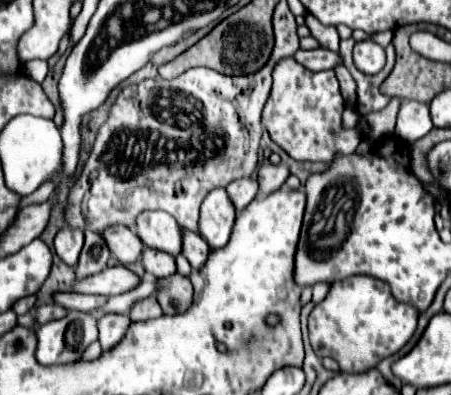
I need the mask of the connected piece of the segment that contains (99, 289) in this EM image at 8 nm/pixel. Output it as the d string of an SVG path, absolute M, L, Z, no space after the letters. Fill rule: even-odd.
M120 264L114 268L106 268L94 276L75 281L74 290L82 294L104 294L110 298L136 288L136 284L140 284L140 276Z

